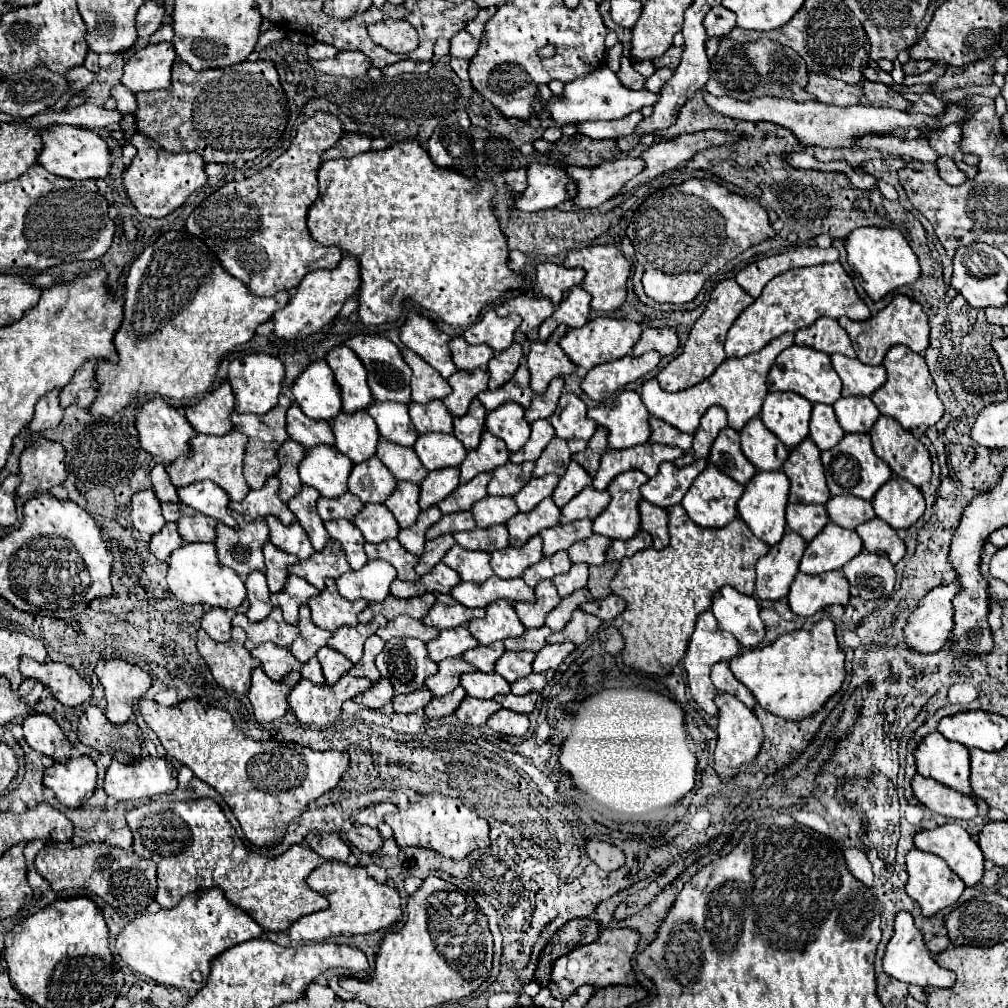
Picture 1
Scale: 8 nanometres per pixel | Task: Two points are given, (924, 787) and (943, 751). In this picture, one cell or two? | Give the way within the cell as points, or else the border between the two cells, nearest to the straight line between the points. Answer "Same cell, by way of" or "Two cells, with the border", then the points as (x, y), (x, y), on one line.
Two cells, with the border (917, 773), (926, 778), (934, 778), (934, 780), (946, 786), (951, 786), (954, 790), (959, 790), (962, 794), (972, 796), (978, 806), (979, 816)

